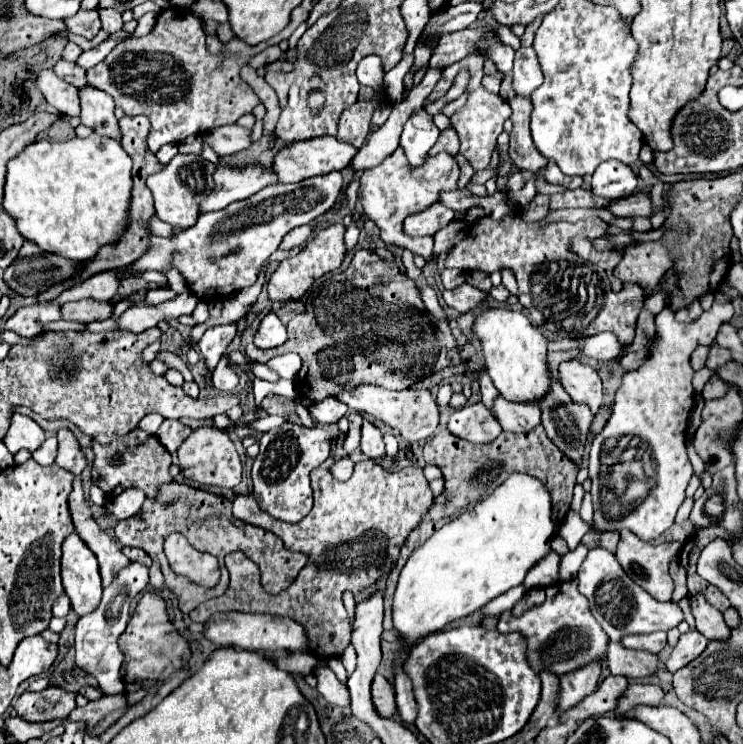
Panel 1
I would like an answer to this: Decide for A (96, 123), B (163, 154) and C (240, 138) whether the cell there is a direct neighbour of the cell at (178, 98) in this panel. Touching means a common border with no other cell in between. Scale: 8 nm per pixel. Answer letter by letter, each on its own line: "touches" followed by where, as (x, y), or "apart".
A: touches (104, 92)
B: touches (165, 144)
C: touches (219, 126)

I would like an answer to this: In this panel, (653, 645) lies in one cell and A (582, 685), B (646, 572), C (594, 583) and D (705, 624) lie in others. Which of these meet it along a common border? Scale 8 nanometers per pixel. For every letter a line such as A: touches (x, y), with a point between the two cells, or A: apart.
A: apart
B: apart
C: touches (642, 633)
D: apart

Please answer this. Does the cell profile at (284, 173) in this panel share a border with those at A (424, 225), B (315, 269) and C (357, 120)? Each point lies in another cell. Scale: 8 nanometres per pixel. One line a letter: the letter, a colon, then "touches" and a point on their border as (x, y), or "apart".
A: apart
B: apart
C: touches (345, 142)

